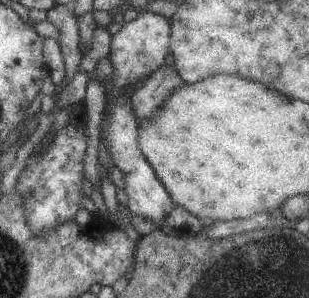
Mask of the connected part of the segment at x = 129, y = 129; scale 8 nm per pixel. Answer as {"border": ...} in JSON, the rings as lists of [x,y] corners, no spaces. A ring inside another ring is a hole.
{"border":[[[109,56],[100,59],[94,72],[88,73],[88,84],[91,88],[93,79],[100,80],[104,87],[104,104],[103,119],[101,122],[100,137],[106,140],[108,144],[108,152],[112,162],[122,174],[124,173],[124,190],[127,196],[127,203],[125,205],[125,212],[127,214],[137,214],[151,220],[156,229],[161,225],[162,219],[172,210],[175,205],[172,199],[168,196],[166,189],[160,184],[156,178],[154,171],[146,162],[143,154],[140,152],[137,145],[137,120],[131,111],[131,104],[129,103],[129,94],[141,83],[142,79],[135,81],[132,85],[127,85],[120,93],[114,95],[108,93],[109,84],[113,79],[113,67],[110,64]]]}

